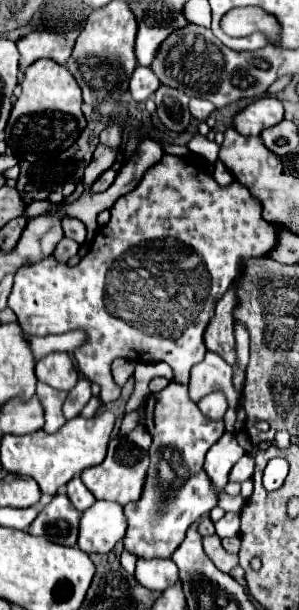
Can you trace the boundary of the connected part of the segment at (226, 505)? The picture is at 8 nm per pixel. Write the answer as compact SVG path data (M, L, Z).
M224 491L220 493L220 507L224 511L240 511L242 505L244 505L244 499L242 497L230 497Z

